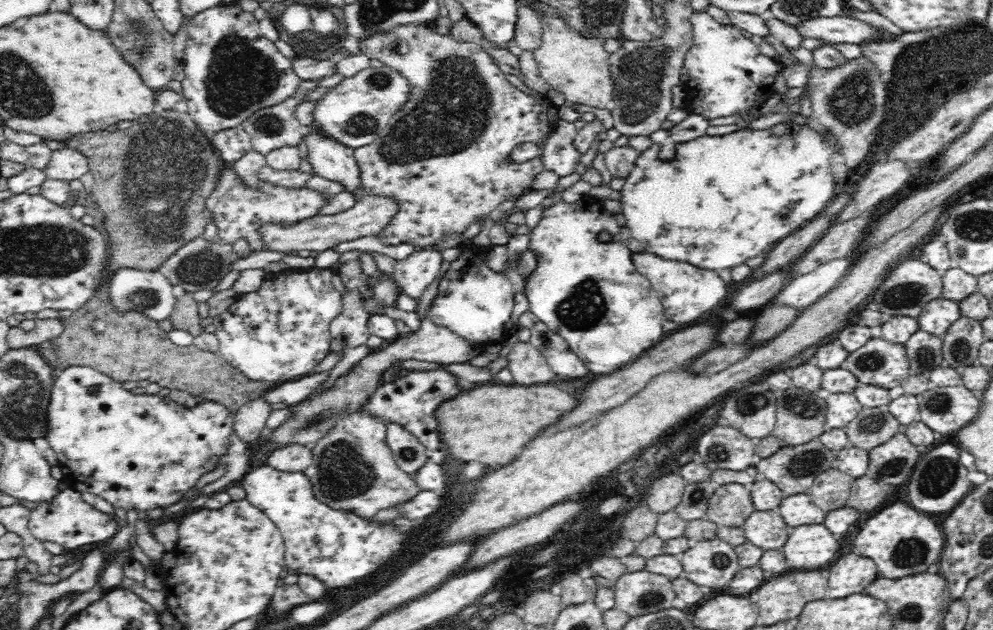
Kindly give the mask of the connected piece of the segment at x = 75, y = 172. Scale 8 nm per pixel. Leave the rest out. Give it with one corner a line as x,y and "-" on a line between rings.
66,145
64,148
51,150
50,162
44,171
50,179
76,180
89,171
88,157

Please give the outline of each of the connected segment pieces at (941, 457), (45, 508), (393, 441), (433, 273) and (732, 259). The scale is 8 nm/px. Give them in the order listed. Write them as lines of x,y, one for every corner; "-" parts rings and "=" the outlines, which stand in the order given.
942,443
927,454
922,454
908,484
912,507
932,514
950,512
974,489
972,482
968,480
968,468
960,461
960,451
953,443
=
67,489
61,491
52,502
36,503
28,522
30,533
40,541
55,542
66,550
74,550
85,544
104,542
114,537
120,531
115,516
92,508
81,498
77,491
=
386,424
386,442
399,468
410,474
418,473
428,462
426,448
413,434
397,424
=
418,250
408,258
397,260
393,274
401,292
410,298
418,298
425,288
440,278
442,255
436,250
=
796,122
778,123
768,129
740,129
724,135
706,135
690,140
690,142
681,142
675,145
675,156
671,160
661,160
658,156
662,145
653,143
650,148
642,151
640,158
636,159
636,164
632,172
625,179
624,186
620,190
621,206
623,215
626,218
626,227
632,230
632,236
642,242
646,252
652,252
660,258
666,260
680,260
680,262
690,262
695,267
707,268
710,270
720,270
720,268
734,268
739,264
748,262
750,258
758,256
764,250
770,248
780,239
787,237
796,231
798,226
802,226
804,220
814,218
818,212
825,208
824,204
834,196
834,177
831,171
833,164
839,163
837,154
837,144
833,136
826,132
820,133
809,125
799,125

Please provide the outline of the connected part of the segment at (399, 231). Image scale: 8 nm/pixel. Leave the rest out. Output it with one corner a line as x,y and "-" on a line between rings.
436,20
430,22
424,21
422,23
397,24
387,29
386,32
374,32
371,33
370,36
357,38
352,44
359,47
363,51
363,54
369,59
376,58
376,60
382,60
382,58
398,58
398,54
392,50
392,46
386,46
386,44
392,44
393,42
404,42
408,44
408,48
410,48
408,54
400,54
399,73
409,84
407,102
406,104
402,104
402,108
391,117
386,128
376,133
374,143
367,144
360,149
355,149
353,157
357,160
358,166
360,167
363,193
394,197
394,199
398,199
398,203
401,204
401,212
398,212
397,216
394,216
392,222
390,222
376,238
386,246
396,246
401,242
407,242
414,247
427,247
444,233
451,233
452,231
464,232
472,222
478,222
478,220
483,222
487,220
489,213
500,203
507,199
512,199
513,197
520,197
521,194
523,194
522,192
524,192
524,190
526,191
526,188
531,190
532,180
534,180
537,174
544,171
541,165
541,157
536,157
522,164
516,164
514,160
510,160
512,150
523,142
534,142
534,144
538,144
538,146
544,146
544,142
548,138
548,134
552,132
552,129
549,128
547,121
546,107
540,105
535,98
528,95
526,89
521,87
516,81
510,81
507,75
502,72
502,68
494,62
492,56
486,52
480,44
474,44
474,42
460,42
460,40
456,40
452,34
446,34
446,36
444,36
444,34
438,34

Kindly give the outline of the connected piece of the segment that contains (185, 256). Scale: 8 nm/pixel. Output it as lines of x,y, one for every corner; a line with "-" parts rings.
203,236
194,237
194,240
187,241
186,244
172,253
170,258
166,259
159,271
174,285
180,286
186,292
200,292
200,290
209,290
216,288
222,278
234,268
234,262
242,260
244,256
234,252
232,243
226,242
220,236
214,240
205,240

